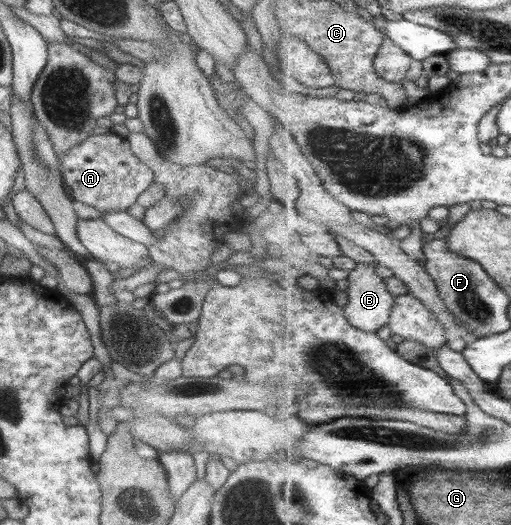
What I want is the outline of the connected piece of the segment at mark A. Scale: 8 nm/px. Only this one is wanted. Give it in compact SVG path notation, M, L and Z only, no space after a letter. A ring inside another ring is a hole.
M96 131L61 156L58 170L64 186L71 190L73 202L92 206L100 215L107 211L125 211L154 182L152 170L130 151L125 138L108 131Z

